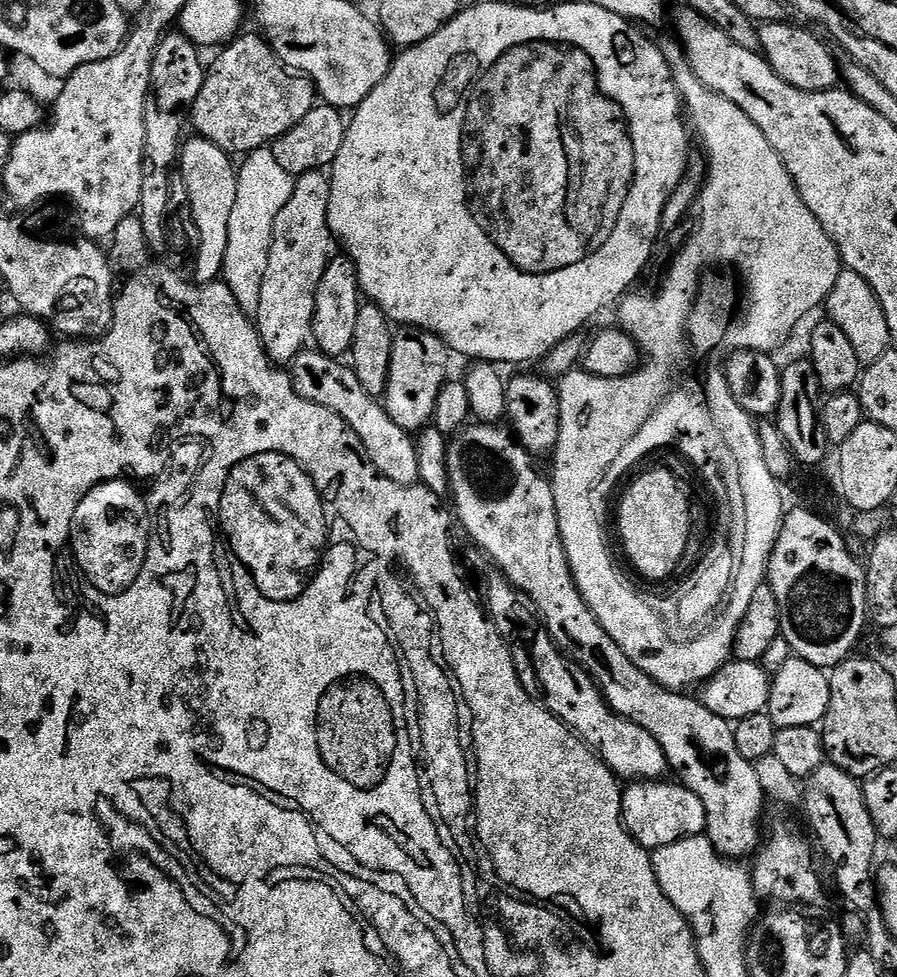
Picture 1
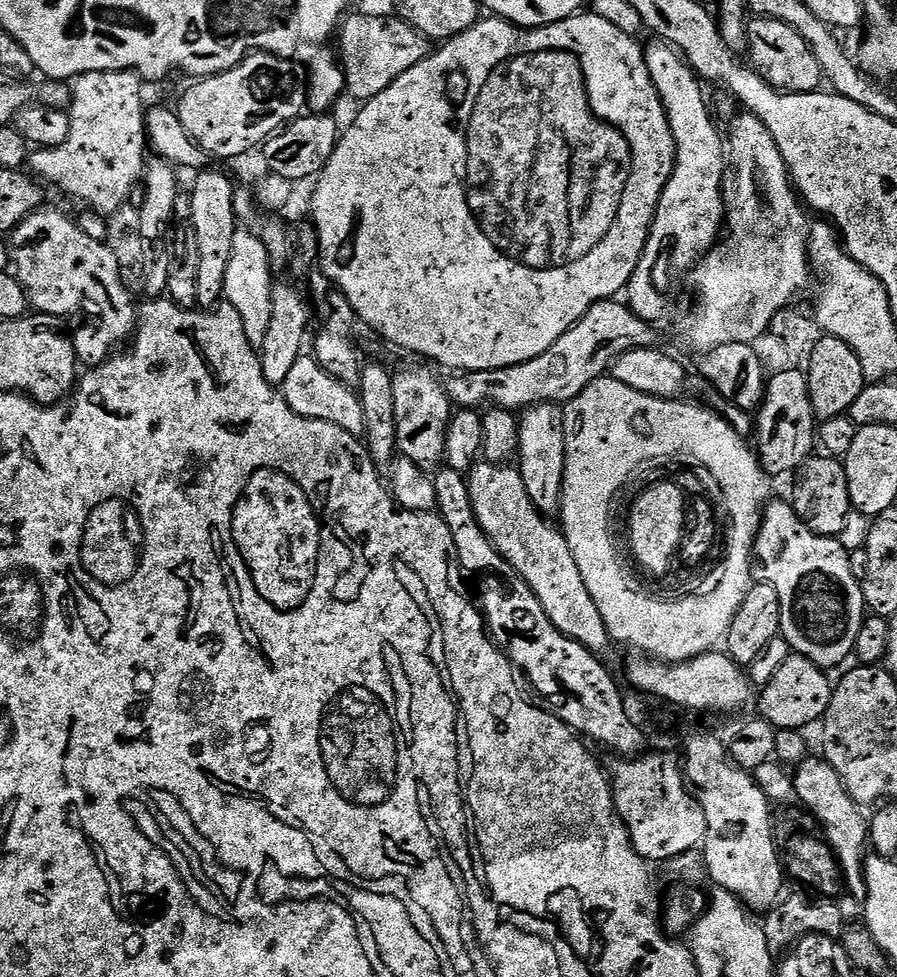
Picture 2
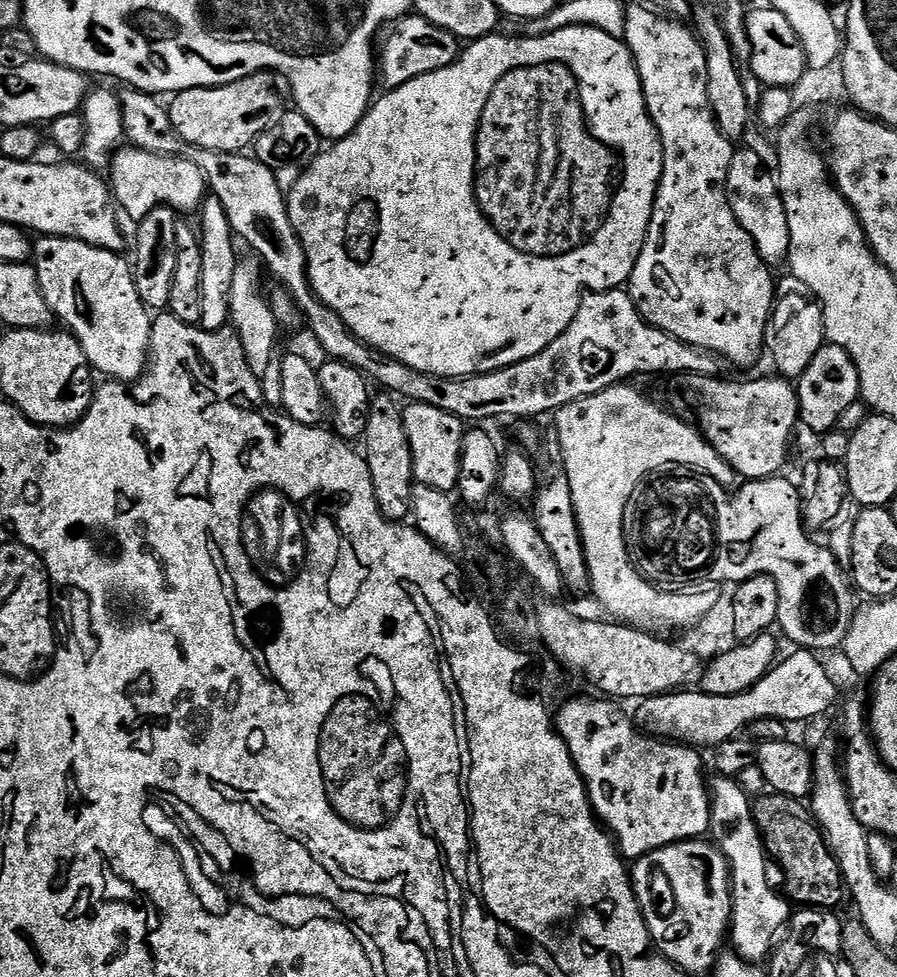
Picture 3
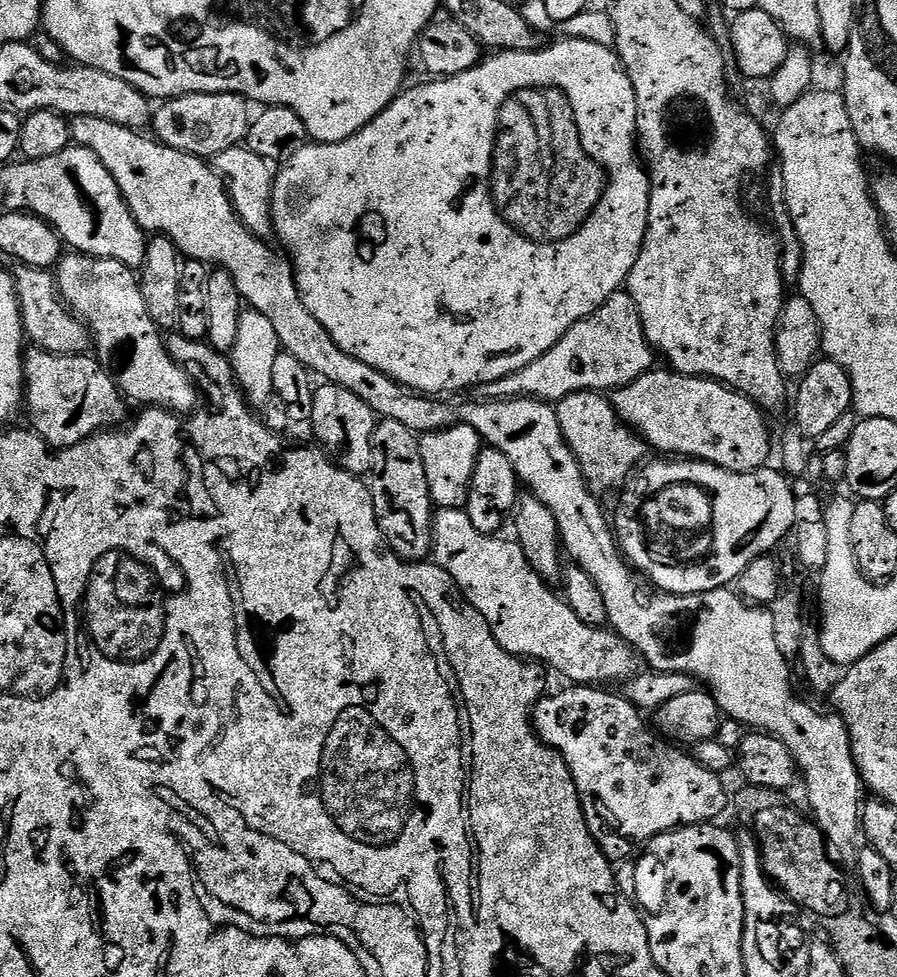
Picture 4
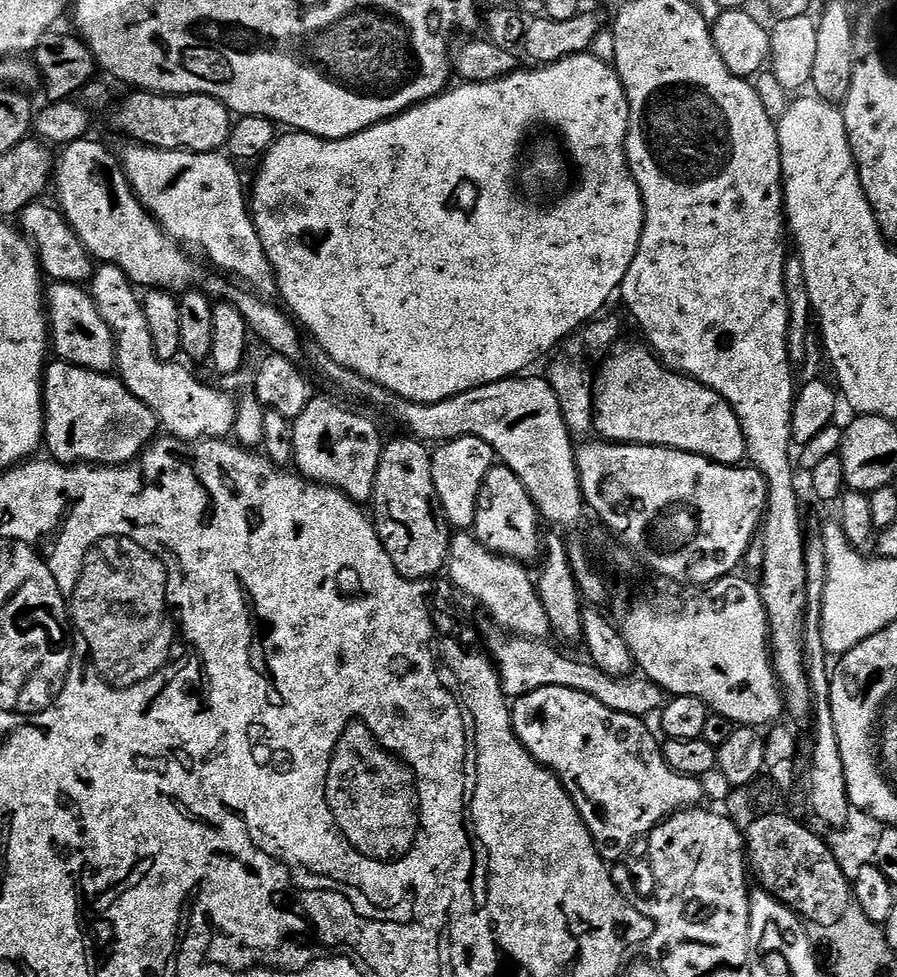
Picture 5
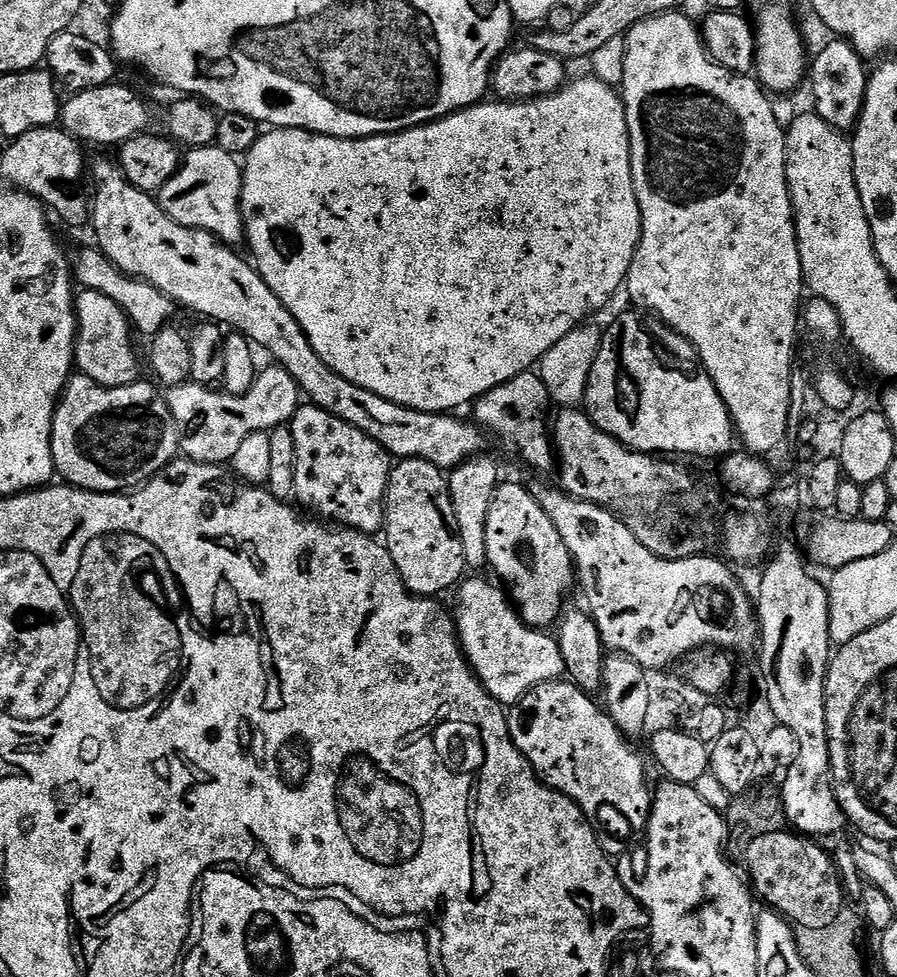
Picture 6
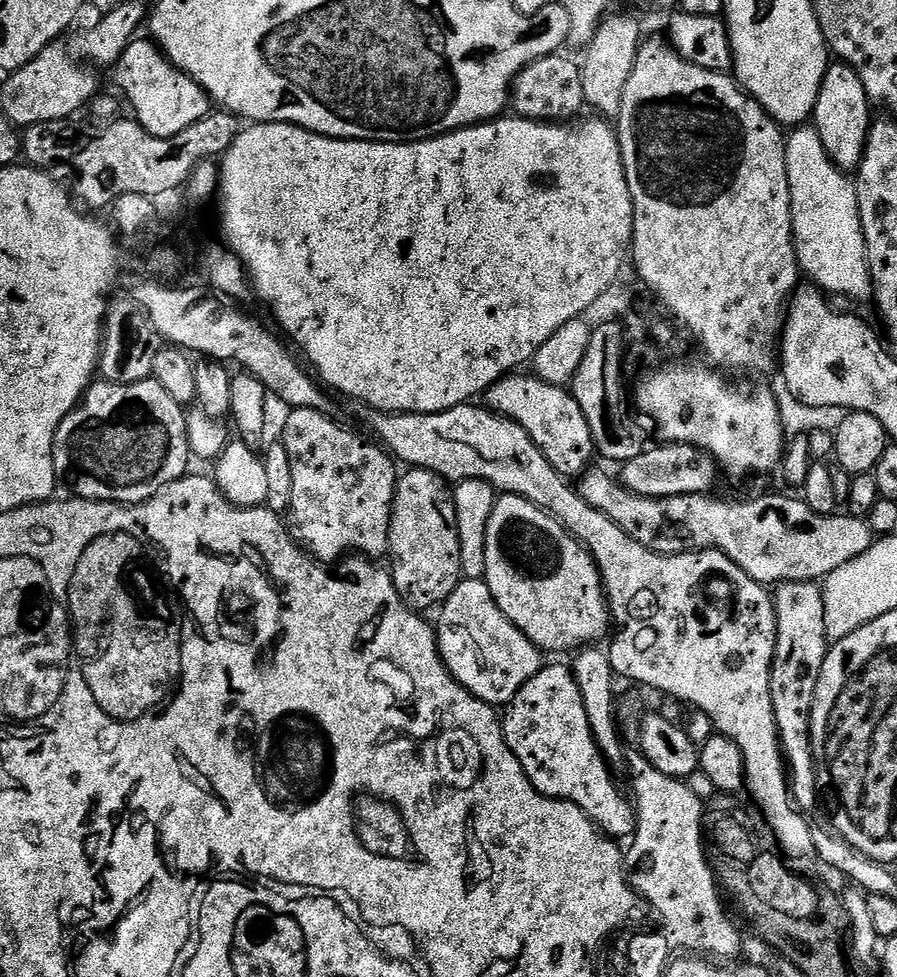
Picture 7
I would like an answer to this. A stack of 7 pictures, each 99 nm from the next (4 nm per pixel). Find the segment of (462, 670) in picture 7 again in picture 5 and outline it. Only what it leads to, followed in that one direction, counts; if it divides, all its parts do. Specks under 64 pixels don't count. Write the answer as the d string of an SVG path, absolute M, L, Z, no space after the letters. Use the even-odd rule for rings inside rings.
M492 630L486 636L486 651L500 675L500 685L509 698L525 696L546 686L562 686L570 690L578 690L582 694L590 694L590 698L598 698L602 706L610 706L610 710L645 718L652 711L663 709L666 704L666 693L643 674L627 676L611 676L591 662L583 659L571 660L563 656L556 648L551 648L544 640L529 640L526 636L513 636L503 630Z

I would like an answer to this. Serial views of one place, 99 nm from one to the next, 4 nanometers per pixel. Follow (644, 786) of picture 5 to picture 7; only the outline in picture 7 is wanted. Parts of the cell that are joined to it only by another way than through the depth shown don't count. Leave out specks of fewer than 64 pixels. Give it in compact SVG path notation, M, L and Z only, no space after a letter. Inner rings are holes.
M552 664L549 668L548 665L541 667L537 676L526 682L526 686L512 701L508 711L502 716L506 742L518 758L518 762L522 762L530 782L542 795L553 796L555 800L569 800L571 804L576 804L587 816L592 817L601 832L613 838L631 837L635 833L636 814L633 805L629 797L627 800L620 793L620 788L612 777L613 769L600 750L598 738L592 733L590 718L586 714L583 696L575 676L572 675L571 667L563 668L560 664Z

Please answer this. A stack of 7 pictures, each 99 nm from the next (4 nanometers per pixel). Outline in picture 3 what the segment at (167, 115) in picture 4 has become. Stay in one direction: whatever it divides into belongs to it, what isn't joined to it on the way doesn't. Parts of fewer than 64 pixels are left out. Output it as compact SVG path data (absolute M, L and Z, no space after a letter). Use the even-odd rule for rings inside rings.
M256 72L238 82L217 88L195 88L175 93L167 105L174 130L188 144L215 152L244 152L255 145L256 139L272 127L286 111L284 78L272 72Z

